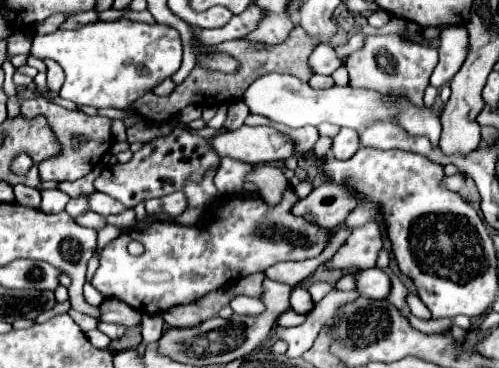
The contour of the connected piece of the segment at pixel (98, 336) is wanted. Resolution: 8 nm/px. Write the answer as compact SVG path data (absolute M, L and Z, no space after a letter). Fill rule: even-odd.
M92 329L92 331L88 331L86 333L86 337L90 339L90 343L92 345L96 345L98 349L106 349L108 347L108 343L110 343L110 337L106 337L102 331L98 331L98 329Z

